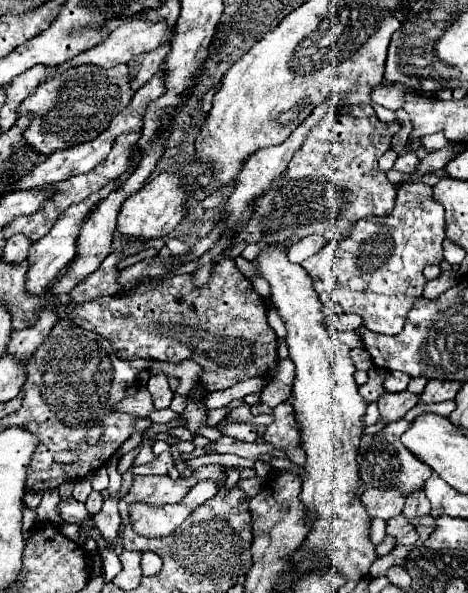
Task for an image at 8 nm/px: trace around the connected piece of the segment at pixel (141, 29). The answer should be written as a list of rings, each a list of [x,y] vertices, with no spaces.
[[[128,17],[128,19],[120,19],[118,23],[112,25],[112,31],[110,35],[106,37],[106,41],[102,41],[100,45],[80,53],[78,57],[74,57],[72,61],[66,61],[58,67],[58,71],[66,71],[68,67],[74,67],[74,65],[86,65],[86,63],[92,63],[92,65],[100,65],[100,67],[116,67],[120,63],[128,63],[132,57],[136,55],[142,55],[142,53],[148,53],[148,51],[154,51],[158,49],[160,45],[164,43],[170,43],[170,39],[174,39],[176,35],[176,27],[170,27],[166,23],[166,19],[160,19],[160,21],[148,21],[148,19],[138,19],[138,17]]]

